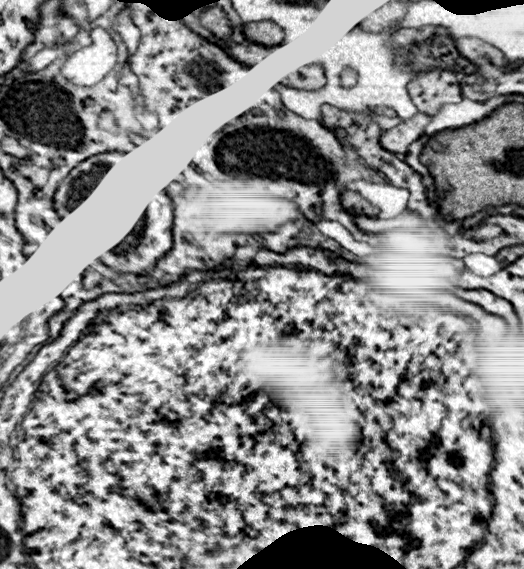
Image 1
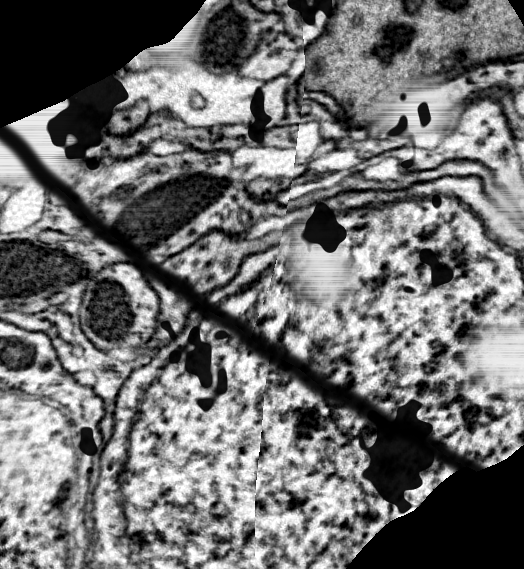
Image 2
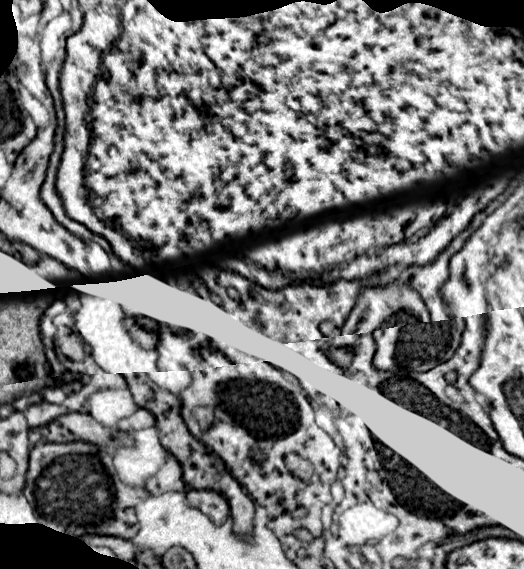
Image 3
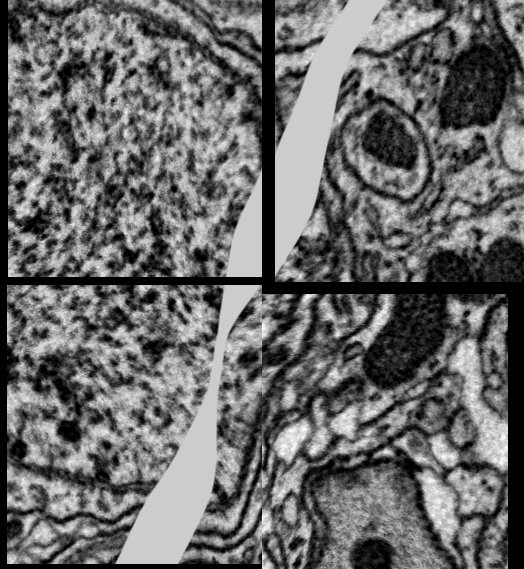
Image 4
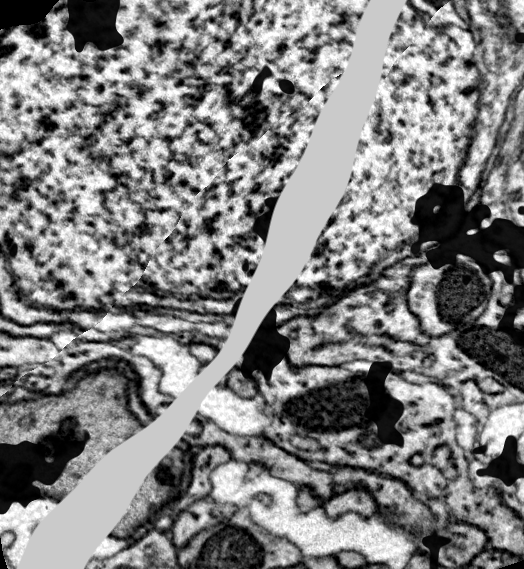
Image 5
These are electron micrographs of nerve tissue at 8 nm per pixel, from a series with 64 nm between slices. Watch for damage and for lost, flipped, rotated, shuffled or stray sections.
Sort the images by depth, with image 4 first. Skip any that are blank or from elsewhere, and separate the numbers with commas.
4, 1, 2, 5, 3

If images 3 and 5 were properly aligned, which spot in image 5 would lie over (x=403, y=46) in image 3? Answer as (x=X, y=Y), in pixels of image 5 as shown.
(x=234, y=1)

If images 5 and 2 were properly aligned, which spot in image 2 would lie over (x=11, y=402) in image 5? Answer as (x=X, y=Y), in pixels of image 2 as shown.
(x=449, y=74)

